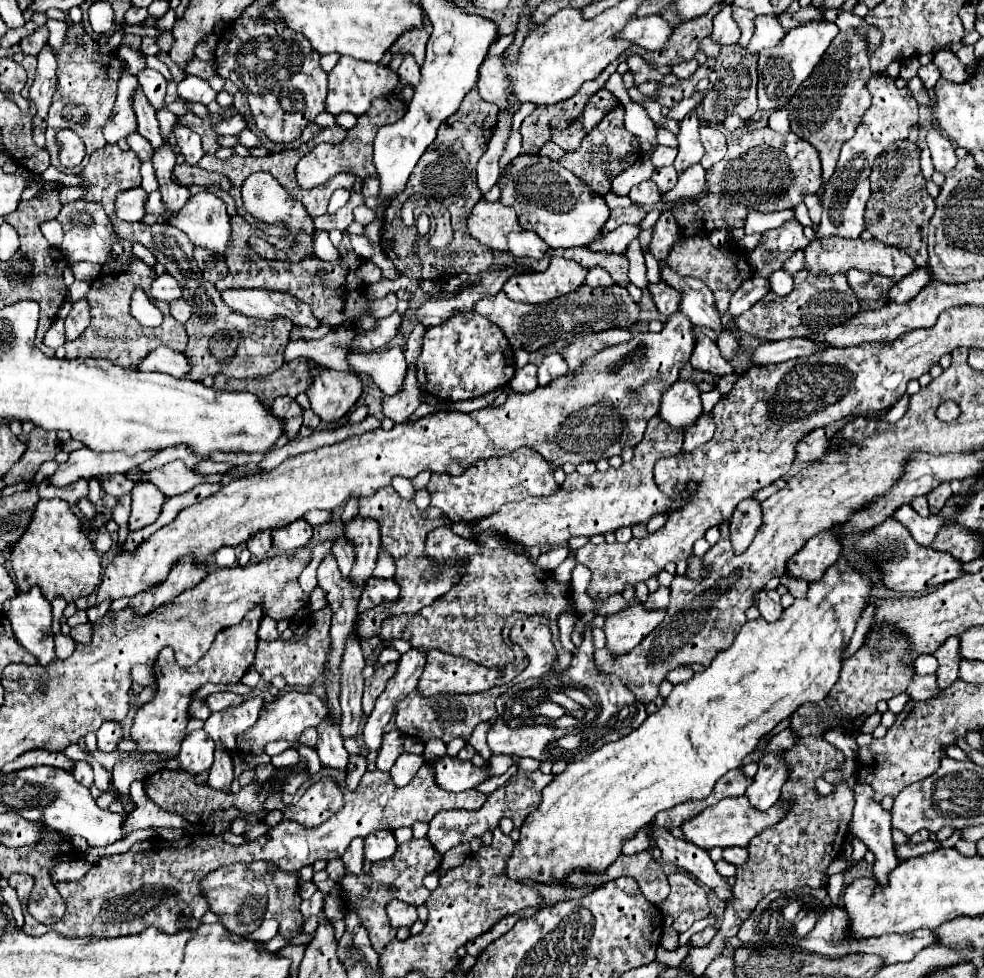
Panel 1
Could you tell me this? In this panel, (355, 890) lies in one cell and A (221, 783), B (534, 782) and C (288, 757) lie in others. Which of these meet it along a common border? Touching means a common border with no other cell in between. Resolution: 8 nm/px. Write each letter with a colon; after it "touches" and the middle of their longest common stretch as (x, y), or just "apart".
A: apart
B: touches (433, 846)
C: apart

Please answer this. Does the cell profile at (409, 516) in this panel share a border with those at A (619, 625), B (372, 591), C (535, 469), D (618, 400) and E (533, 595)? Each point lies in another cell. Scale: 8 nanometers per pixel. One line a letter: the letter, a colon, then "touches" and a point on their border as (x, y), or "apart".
A: apart
B: touches (386, 601)
C: touches (442, 513)
D: touches (375, 492)
E: touches (435, 563)

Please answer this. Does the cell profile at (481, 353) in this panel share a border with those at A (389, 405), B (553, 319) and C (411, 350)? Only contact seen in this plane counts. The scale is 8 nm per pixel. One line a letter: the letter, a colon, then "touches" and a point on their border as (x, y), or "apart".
A: touches (417, 380)
B: touches (497, 327)
C: touches (421, 348)

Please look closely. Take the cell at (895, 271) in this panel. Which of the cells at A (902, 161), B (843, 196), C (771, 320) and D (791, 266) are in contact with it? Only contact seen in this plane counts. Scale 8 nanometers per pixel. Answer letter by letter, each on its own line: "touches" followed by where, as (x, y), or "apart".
A: touches (898, 248)
B: touches (837, 237)
C: touches (822, 273)
D: touches (804, 259)

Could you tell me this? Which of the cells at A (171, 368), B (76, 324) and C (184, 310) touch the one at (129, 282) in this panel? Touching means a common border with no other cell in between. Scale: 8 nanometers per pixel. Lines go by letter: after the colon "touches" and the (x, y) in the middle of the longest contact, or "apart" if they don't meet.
A: touches (157, 347)
B: touches (89, 322)
C: touches (173, 316)

